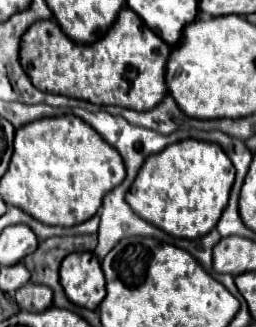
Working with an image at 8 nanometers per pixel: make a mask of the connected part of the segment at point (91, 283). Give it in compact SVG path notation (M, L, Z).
M93 252L69 254L61 266L61 286L73 304L95 310L105 298L99 258Z

